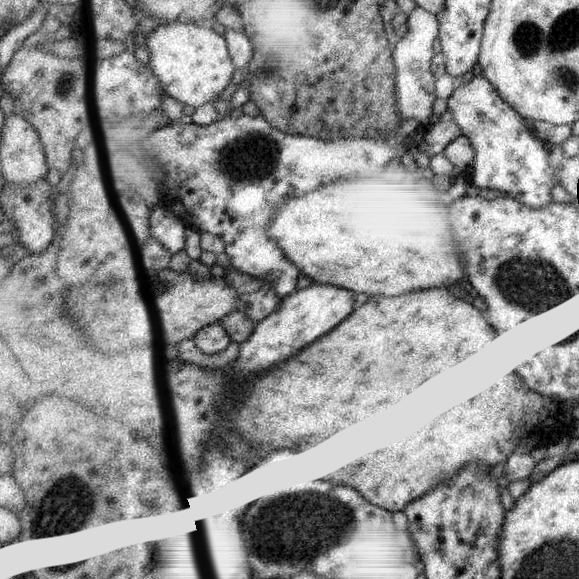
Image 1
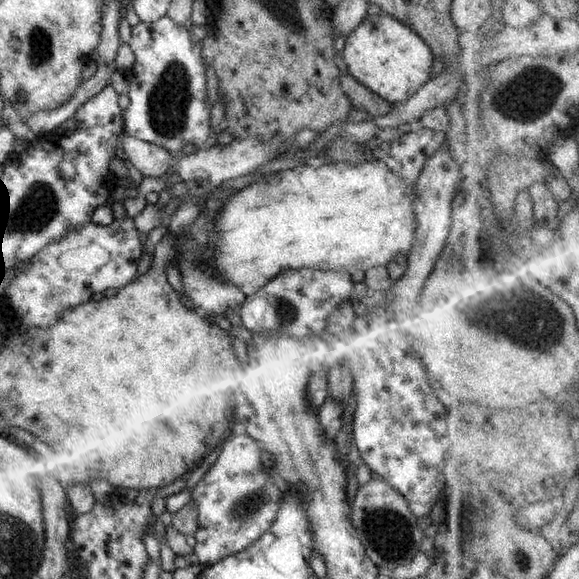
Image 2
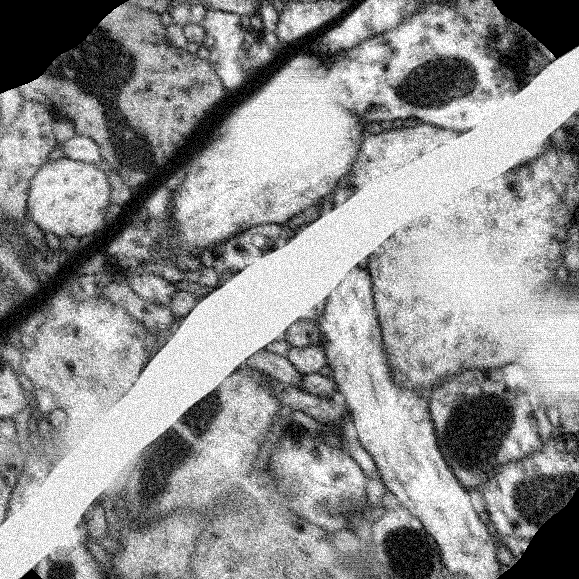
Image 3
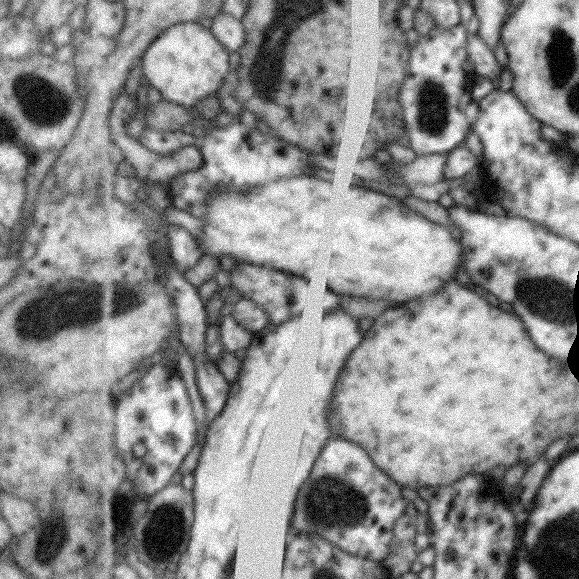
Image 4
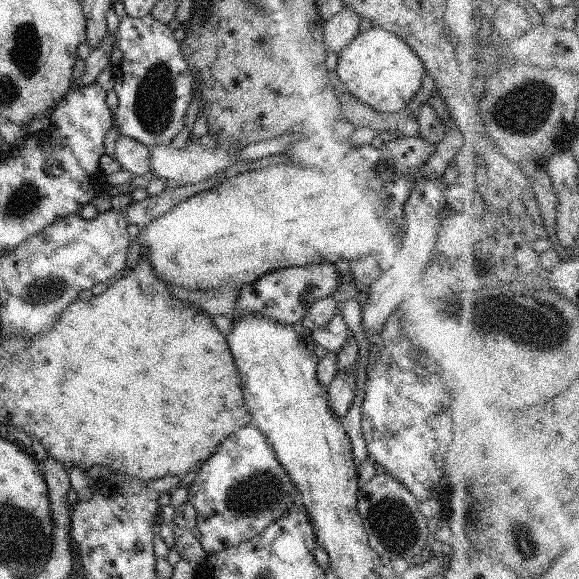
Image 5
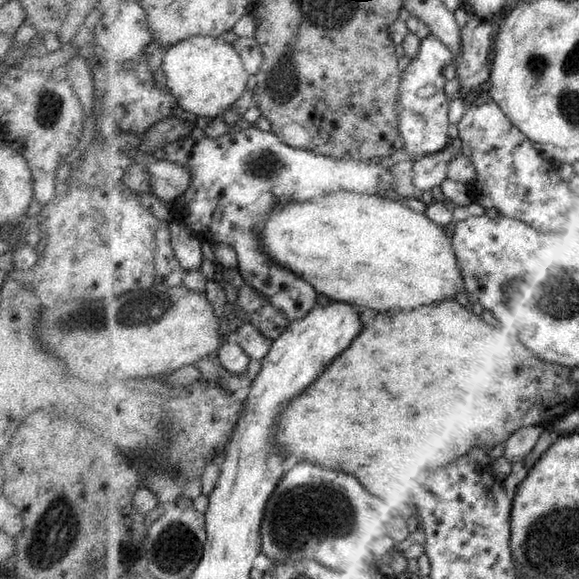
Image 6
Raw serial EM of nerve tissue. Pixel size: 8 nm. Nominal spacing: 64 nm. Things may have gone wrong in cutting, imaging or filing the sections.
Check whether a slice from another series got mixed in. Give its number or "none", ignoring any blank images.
none

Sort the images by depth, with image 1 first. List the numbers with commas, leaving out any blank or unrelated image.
1, 6, 3, 4, 5, 2

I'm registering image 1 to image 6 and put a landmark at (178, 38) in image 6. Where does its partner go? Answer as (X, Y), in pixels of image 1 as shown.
(160, 23)

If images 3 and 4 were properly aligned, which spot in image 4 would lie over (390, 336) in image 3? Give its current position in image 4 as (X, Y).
(337, 382)

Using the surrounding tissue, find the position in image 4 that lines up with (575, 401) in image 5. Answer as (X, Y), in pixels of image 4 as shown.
(0, 393)

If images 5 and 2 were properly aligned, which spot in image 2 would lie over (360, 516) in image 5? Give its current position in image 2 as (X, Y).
(355, 527)

